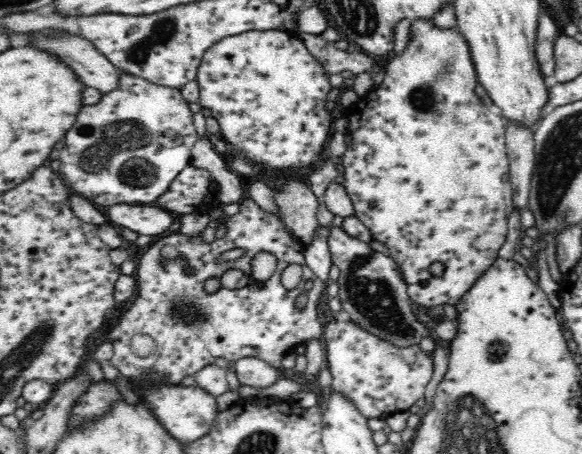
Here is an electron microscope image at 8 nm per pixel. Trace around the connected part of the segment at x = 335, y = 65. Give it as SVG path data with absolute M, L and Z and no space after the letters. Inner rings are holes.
M302 35L305 47L321 63L323 69L329 73L350 71L359 74L363 71L373 71L373 59L364 52L349 52L335 46L335 42L328 41L322 35Z

